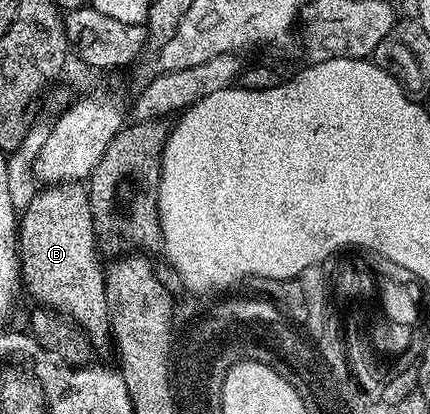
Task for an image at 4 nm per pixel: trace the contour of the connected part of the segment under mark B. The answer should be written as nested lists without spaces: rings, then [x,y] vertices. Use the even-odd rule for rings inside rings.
[[[83,183],[50,184],[33,191],[31,202],[22,210],[18,220],[18,251],[23,287],[37,305],[43,305],[72,320],[88,336],[93,349],[109,347],[112,322],[108,315],[108,295],[104,289],[106,270],[101,264],[101,253],[94,222],[90,214],[88,190]]]

